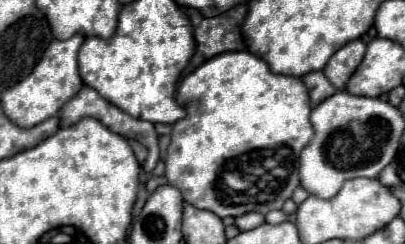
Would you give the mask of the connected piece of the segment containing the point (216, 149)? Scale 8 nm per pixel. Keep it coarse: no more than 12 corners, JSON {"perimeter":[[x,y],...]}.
{"perimeter":[[250,51],[220,53],[178,89],[166,179],[184,201],[226,205],[224,161],[310,143],[304,81]]}

